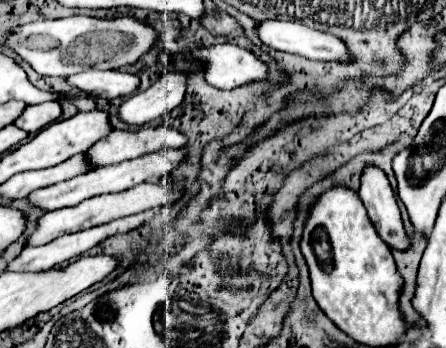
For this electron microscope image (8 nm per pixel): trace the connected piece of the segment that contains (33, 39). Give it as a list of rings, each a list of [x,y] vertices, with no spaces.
[[[72,16],[72,18],[60,18],[60,20],[38,20],[28,22],[22,26],[16,26],[6,34],[4,46],[16,54],[20,54],[38,74],[42,76],[70,76],[78,74],[88,68],[100,68],[100,70],[118,70],[120,66],[134,64],[148,48],[152,48],[158,32],[134,18],[116,18],[116,20],[98,20],[90,16]]]

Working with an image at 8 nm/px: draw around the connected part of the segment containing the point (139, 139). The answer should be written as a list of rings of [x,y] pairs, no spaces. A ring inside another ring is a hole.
[[[172,126],[142,128],[138,132],[114,130],[108,136],[100,138],[92,148],[82,152],[90,168],[112,166],[124,160],[140,158],[150,152],[160,152],[164,148],[180,148],[186,144],[186,136]]]

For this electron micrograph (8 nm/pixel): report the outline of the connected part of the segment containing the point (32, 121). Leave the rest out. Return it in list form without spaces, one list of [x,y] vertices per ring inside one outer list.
[[[44,102],[38,106],[26,106],[24,112],[14,120],[14,126],[18,126],[24,132],[38,132],[42,130],[46,124],[58,120],[58,116],[62,114],[60,104],[56,102]]]

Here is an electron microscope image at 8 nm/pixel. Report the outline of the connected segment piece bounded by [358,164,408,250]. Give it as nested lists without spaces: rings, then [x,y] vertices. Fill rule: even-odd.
[[[368,164],[360,176],[360,200],[364,202],[368,216],[380,234],[380,238],[390,248],[408,248],[404,226],[400,220],[400,210],[394,200],[394,192],[390,188],[388,176],[382,168]]]

